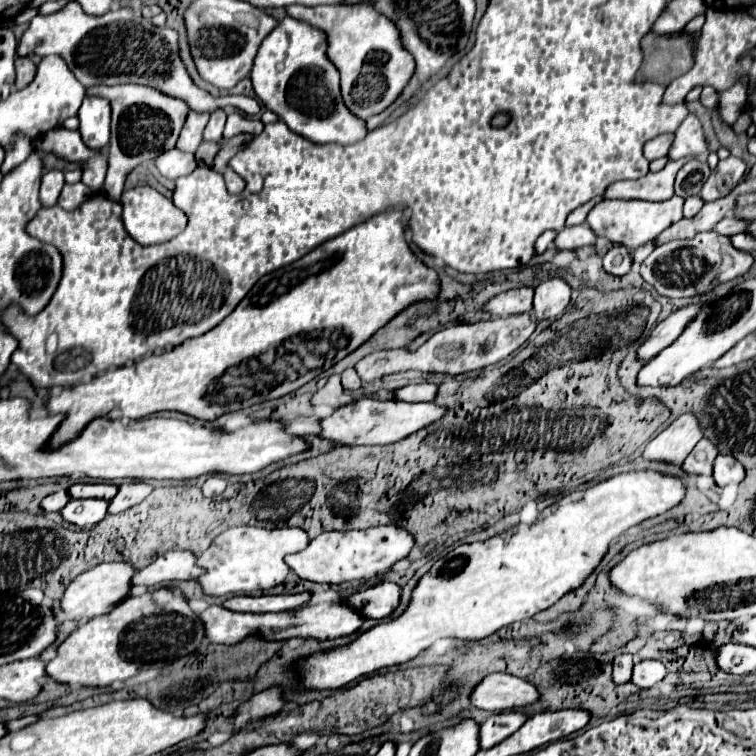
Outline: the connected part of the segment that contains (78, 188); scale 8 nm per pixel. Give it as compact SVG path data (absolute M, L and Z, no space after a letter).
M81 181L75 184L68 184L67 188L63 188L57 204L63 206L63 208L67 208L67 210L73 210L73 208L79 206L89 194L91 194L91 190Z

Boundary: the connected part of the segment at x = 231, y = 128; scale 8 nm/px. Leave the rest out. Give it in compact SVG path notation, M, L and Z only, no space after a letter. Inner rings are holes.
M231 114L227 116L227 124L225 124L225 132L223 136L235 136L241 132L251 132L251 134L261 134L263 122L257 118L243 118L241 114Z

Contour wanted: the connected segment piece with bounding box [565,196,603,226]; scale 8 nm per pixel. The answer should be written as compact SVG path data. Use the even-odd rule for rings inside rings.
M597 196L597 198L593 198L593 200L589 200L587 204L583 204L583 206L579 206L579 208L575 208L569 216L567 216L567 220L565 220L565 226L577 226L577 224L583 224L583 220L585 220L585 216L587 216L587 212L593 208L593 204L597 204L599 200L603 200L601 196Z

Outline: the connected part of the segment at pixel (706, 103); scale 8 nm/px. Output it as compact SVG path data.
M705 86L705 88L702 89L700 102L708 110L713 111L716 108L718 101L719 93L716 90L713 90L711 86Z

